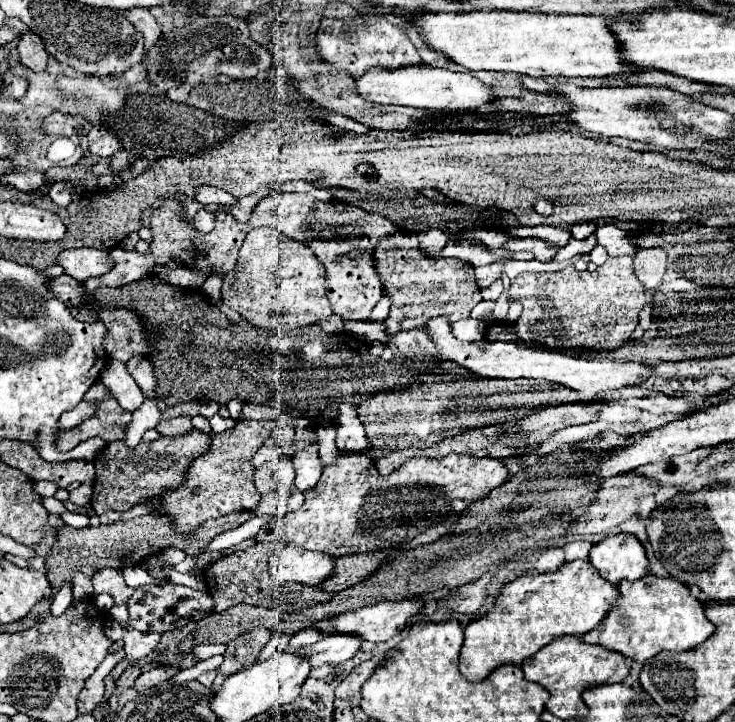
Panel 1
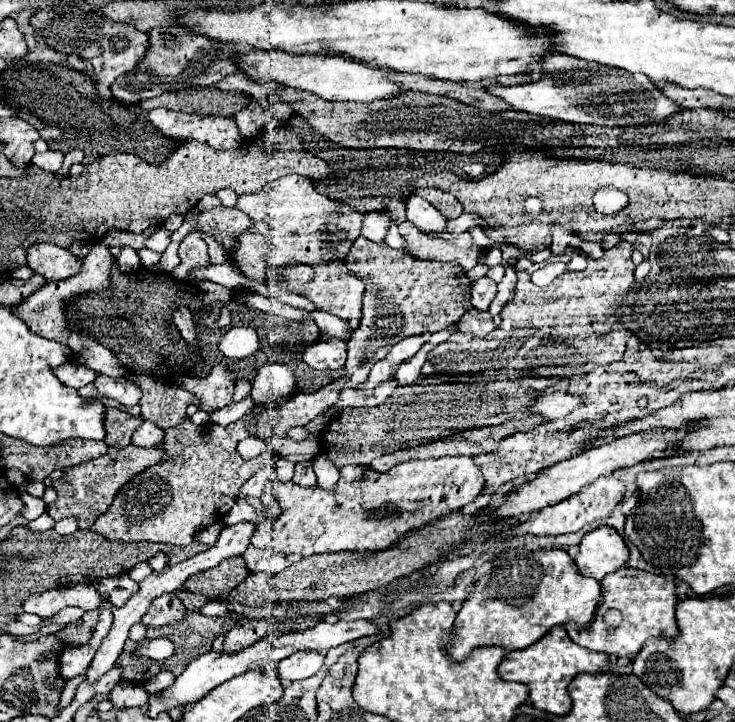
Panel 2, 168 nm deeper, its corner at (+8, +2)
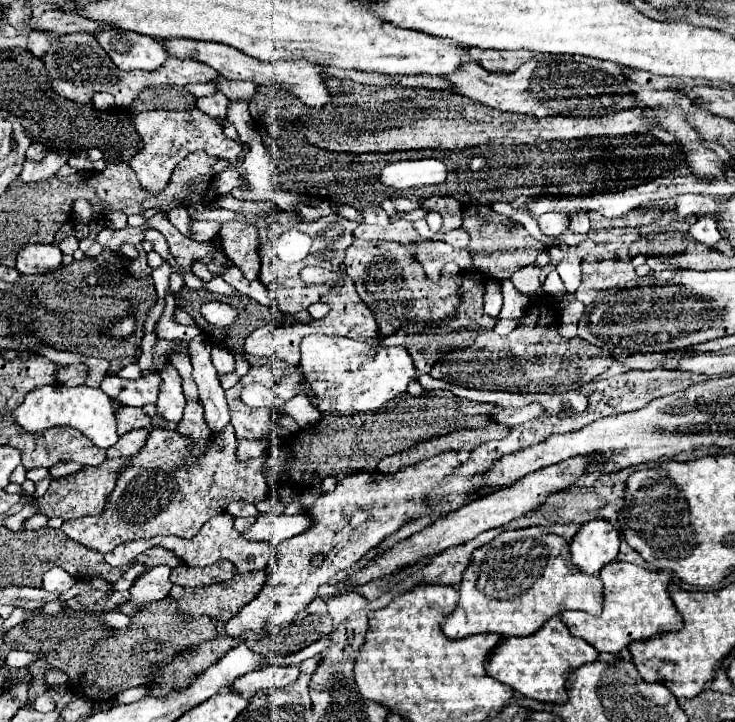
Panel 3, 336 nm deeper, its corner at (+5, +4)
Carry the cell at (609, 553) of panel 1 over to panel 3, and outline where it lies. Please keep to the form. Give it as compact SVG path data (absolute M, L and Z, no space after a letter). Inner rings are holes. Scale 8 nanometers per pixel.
M592 519L588 523L584 523L578 533L574 535L572 543L570 543L570 553L572 553L572 563L584 571L586 575L598 575L598 571L606 565L612 563L618 555L620 549L620 531L616 531L606 519Z

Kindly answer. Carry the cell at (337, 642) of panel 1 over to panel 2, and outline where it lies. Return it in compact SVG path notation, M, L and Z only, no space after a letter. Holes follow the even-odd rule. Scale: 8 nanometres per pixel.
M303 651L303 653L295 653L295 655L283 659L283 661L275 667L275 671L269 671L269 673L275 673L281 681L301 681L301 679L307 679L307 677L311 677L313 673L317 673L317 671L321 669L321 665L323 665L323 655L321 655L321 653Z

